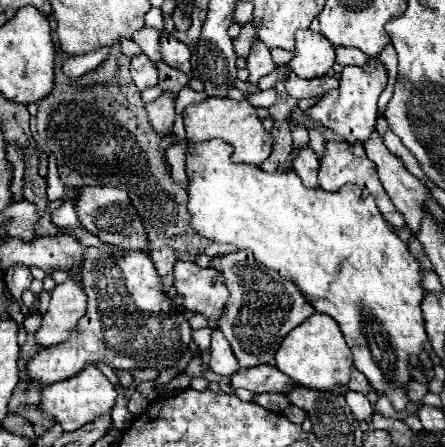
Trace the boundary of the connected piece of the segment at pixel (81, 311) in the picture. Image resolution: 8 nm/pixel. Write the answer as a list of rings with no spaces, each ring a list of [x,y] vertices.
[[[74,278],[58,284],[52,290],[48,312],[42,318],[42,326],[36,332],[36,342],[40,346],[54,346],[66,342],[72,330],[76,330],[78,320],[86,314],[88,298],[84,288]]]

